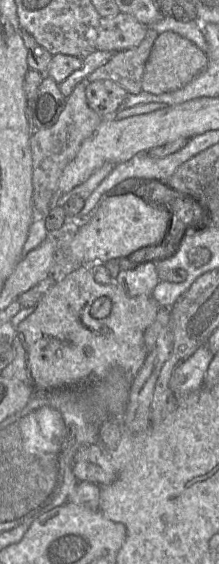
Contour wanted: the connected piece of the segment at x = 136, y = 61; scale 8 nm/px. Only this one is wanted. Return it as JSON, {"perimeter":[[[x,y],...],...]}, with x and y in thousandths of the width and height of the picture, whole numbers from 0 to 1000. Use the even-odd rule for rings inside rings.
{"perimeter":[[[671,48],[667,62],[635,82],[521,94],[484,113],[443,121],[397,137],[393,145],[507,142],[580,165],[635,167],[648,161],[644,144],[658,117],[721,62],[726,59],[703,50]]]}

